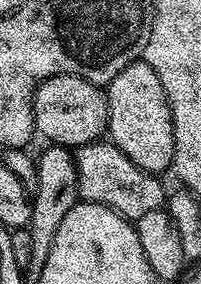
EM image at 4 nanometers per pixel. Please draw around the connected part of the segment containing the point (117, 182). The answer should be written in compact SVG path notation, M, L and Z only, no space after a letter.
M110 142L82 144L74 149L75 170L79 183L79 200L88 204L103 204L119 212L129 221L136 221L141 214L149 214L161 207L165 191L158 175L141 170L121 154L121 150Z

